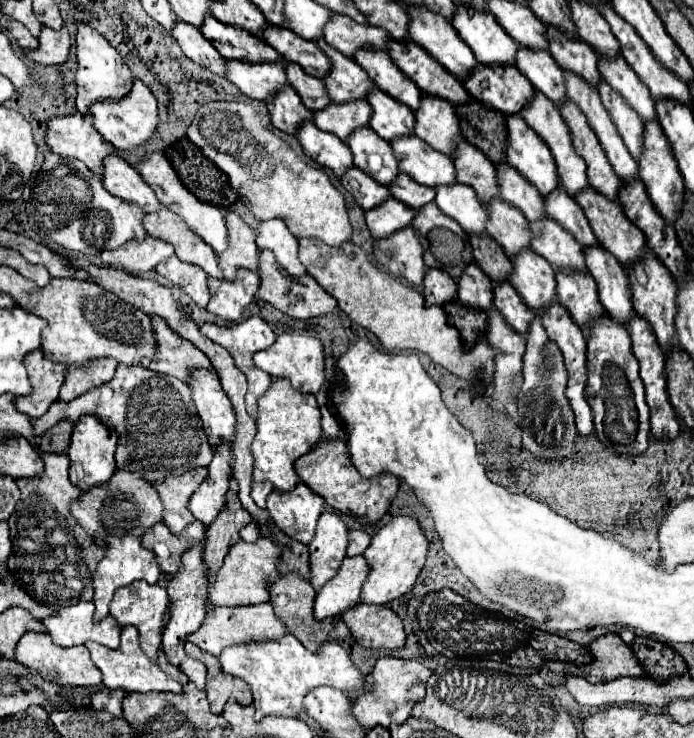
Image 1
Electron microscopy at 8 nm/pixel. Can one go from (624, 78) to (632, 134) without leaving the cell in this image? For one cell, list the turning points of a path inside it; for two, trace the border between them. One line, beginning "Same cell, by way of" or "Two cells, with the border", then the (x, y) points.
Two cells, with the border (602, 79), (613, 90), (619, 92), (625, 99), (625, 102), (639, 114), (640, 119), (643, 119), (644, 123)

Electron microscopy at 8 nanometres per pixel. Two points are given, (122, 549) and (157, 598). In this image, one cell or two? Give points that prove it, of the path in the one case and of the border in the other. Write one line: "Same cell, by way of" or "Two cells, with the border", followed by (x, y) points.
Two cells, with the border (110, 615), (109, 604), (119, 588), (128, 586), (140, 579), (145, 579), (145, 582), (152, 585), (157, 583)

